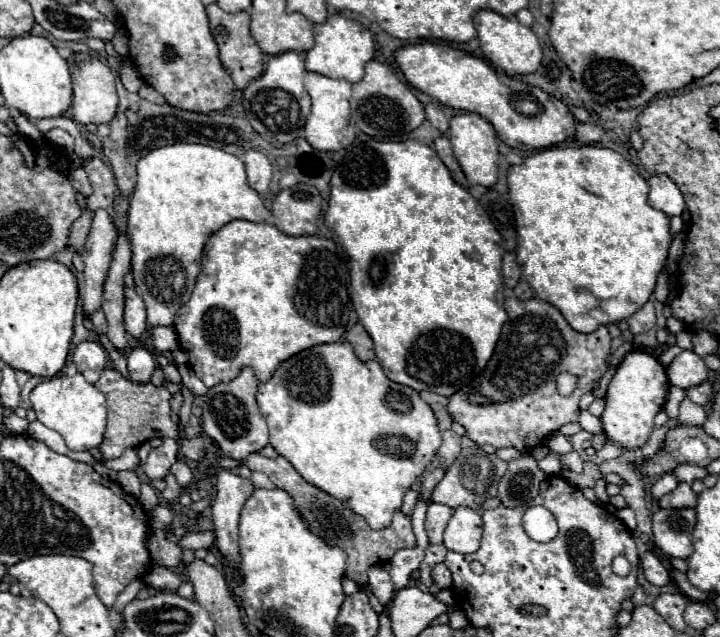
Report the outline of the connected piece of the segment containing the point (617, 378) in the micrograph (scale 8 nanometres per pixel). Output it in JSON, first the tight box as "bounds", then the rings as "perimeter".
{"bounds":[602,350,668,448],"perimeter":[[[632,350],[626,354],[622,364],[618,366],[618,372],[608,384],[606,392],[606,410],[602,414],[604,422],[604,434],[614,440],[622,448],[638,448],[642,446],[652,428],[654,428],[654,416],[664,406],[666,394],[668,394],[668,378],[666,370],[658,364],[658,360],[642,350]]]}

